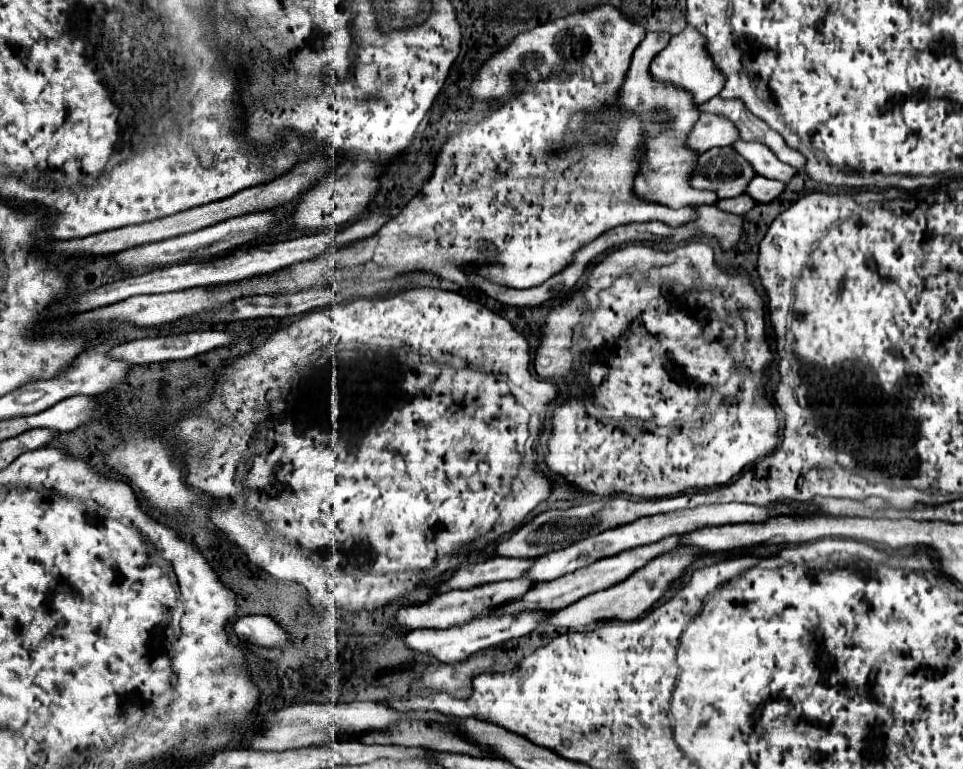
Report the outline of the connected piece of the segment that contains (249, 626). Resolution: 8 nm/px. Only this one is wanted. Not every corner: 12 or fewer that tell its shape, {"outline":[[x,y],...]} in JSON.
{"outline":[[269,616],[231,624],[239,640],[283,646],[289,636]]}

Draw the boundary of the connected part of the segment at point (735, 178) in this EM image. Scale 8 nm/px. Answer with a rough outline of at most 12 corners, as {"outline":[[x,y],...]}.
{"outline":[[731,146],[697,156],[689,184],[733,198],[753,176]]}

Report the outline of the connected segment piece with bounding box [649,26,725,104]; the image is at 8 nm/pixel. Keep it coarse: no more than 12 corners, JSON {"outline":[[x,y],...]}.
{"outline":[[689,26],[653,58],[649,72],[695,104],[725,82]]}

